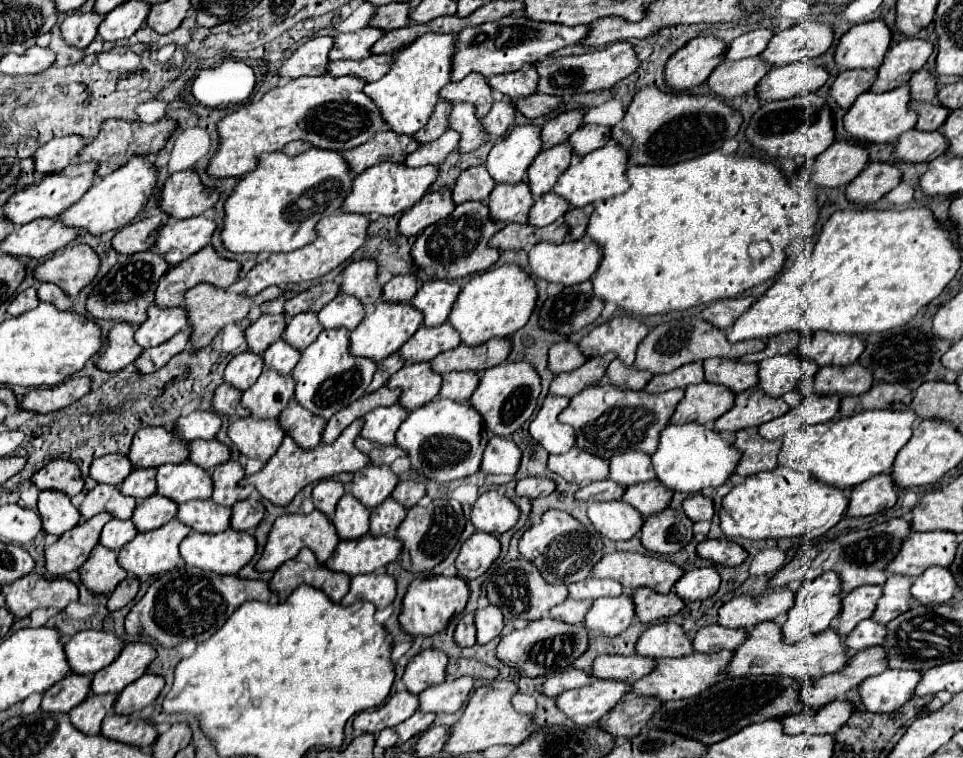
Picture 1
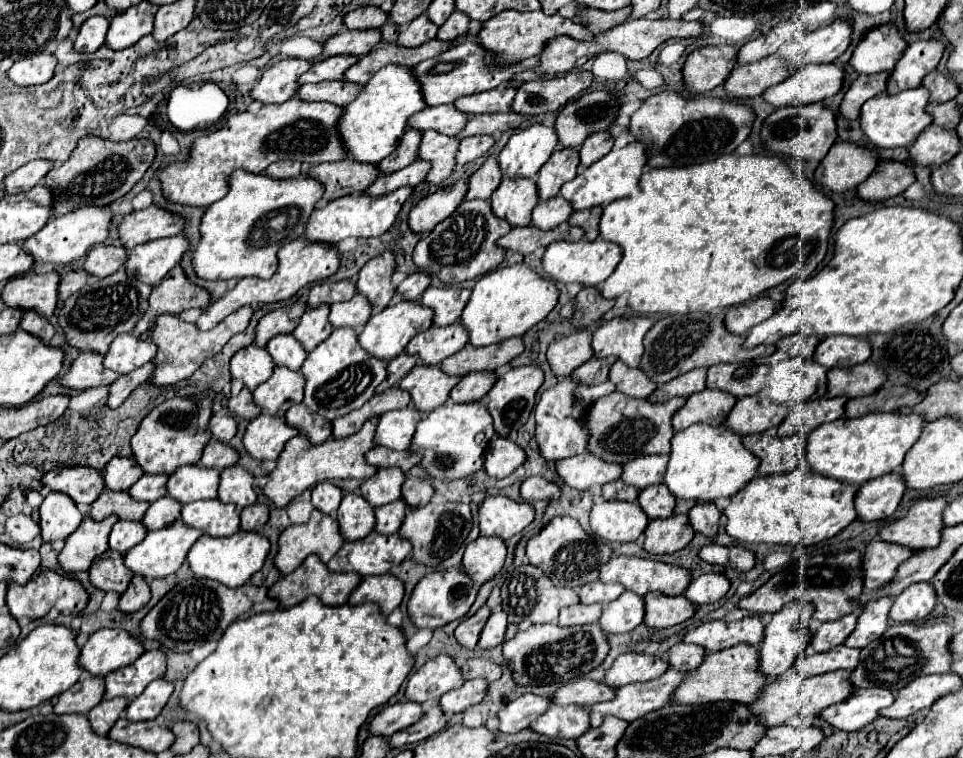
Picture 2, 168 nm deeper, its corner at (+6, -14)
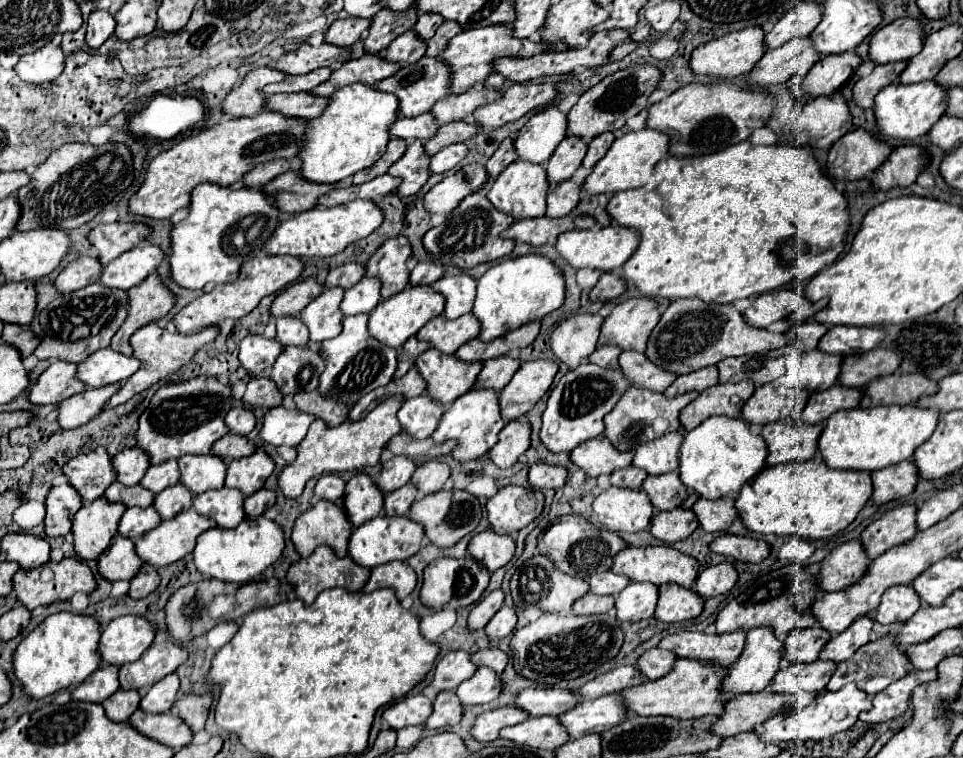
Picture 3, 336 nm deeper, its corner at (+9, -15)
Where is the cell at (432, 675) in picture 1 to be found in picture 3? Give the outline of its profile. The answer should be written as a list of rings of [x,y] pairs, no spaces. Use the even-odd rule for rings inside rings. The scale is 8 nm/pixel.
[[[450,651],[446,653],[430,679],[430,687],[440,693],[440,691],[454,691],[462,681],[466,681],[470,675],[474,675],[476,667],[470,663],[470,655],[464,651]]]

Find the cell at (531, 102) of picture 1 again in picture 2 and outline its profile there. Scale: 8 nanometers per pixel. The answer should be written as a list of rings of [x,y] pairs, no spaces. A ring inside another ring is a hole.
[[[497,112],[497,114],[479,114],[469,116],[465,128],[455,136],[457,140],[463,140],[467,136],[479,136],[479,134],[501,134],[505,130],[515,130],[523,122],[521,114],[515,112]]]

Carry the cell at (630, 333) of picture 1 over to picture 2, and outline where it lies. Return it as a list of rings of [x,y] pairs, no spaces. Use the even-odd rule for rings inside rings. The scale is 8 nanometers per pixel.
[[[647,316],[613,318],[601,324],[593,334],[595,356],[617,356],[627,366],[639,366],[643,356],[643,336],[651,326],[653,322]]]

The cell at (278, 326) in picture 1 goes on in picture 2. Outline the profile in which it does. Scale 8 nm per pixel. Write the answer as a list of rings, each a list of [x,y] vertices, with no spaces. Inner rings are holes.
[[[293,302],[289,306],[283,306],[279,310],[273,310],[265,314],[259,324],[257,324],[257,338],[255,344],[265,346],[265,342],[277,334],[287,334],[293,332],[295,326],[299,324],[301,316],[305,314],[307,304],[305,302]]]

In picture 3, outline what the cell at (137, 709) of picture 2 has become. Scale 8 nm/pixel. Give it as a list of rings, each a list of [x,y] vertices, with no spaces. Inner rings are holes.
[[[176,673],[166,675],[148,689],[148,693],[140,701],[140,709],[146,713],[166,713],[176,699],[178,687],[180,687],[178,675]]]

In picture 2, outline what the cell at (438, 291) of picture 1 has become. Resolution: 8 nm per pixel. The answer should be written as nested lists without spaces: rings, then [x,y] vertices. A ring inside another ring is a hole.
[[[429,286],[421,298],[421,304],[435,310],[433,324],[449,326],[461,318],[461,312],[463,312],[465,304],[469,302],[469,296],[471,296],[471,290],[467,290],[467,288]]]

